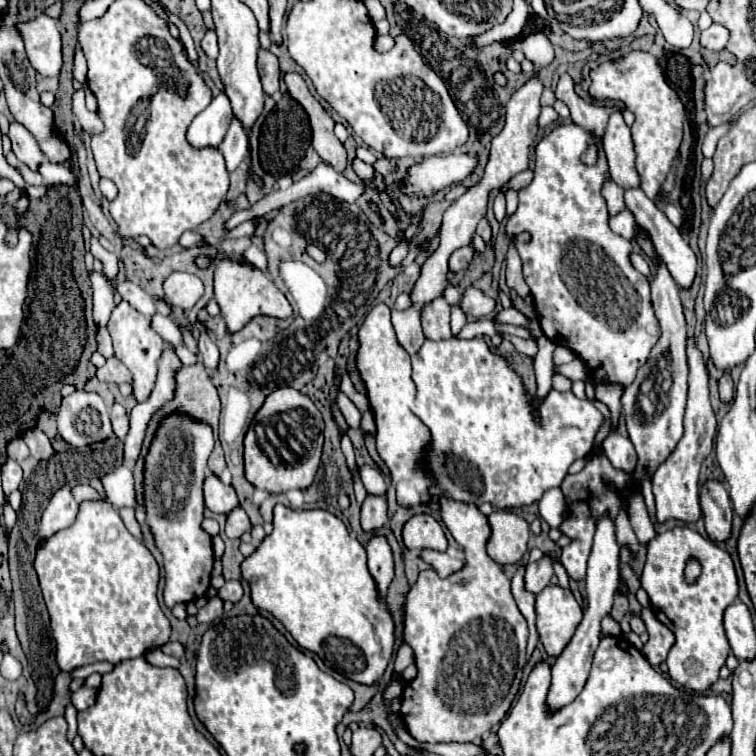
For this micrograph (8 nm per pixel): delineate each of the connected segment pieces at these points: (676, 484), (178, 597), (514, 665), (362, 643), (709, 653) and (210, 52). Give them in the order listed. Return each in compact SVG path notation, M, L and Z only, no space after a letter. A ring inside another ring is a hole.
M686 337L686 357L688 357L688 407L684 415L684 435L672 455L658 467L658 471L652 477L652 491L656 497L656 519L658 523L664 523L668 519L676 521L698 521L700 517L700 487L698 487L698 473L702 461L710 455L714 447L716 437L716 417L714 409L710 405L710 391L708 391L708 371L706 361L696 345L696 337Z
M186 413L166 415L148 447L144 461L144 511L146 523L154 535L154 543L164 557L166 585L164 603L174 607L176 603L196 601L206 595L210 587L210 573L214 565L212 539L202 531L202 481L206 459L214 447L212 427Z
M440 499L440 507L442 521L466 551L466 567L446 579L440 579L434 569L420 571L418 581L408 591L406 643L414 649L418 673L402 691L400 717L408 733L418 743L472 743L502 721L520 689L528 627L510 593L510 579L502 567L498 567L486 555L484 545L490 537L486 517L478 513L476 505L458 503L452 499Z
M276 505L272 525L272 533L266 535L256 551L240 565L242 577L250 583L252 603L280 619L294 641L302 649L320 655L326 667L336 669L336 673L352 681L374 685L382 677L392 655L394 623L386 607L378 601L376 583L366 567L364 547L350 537L346 525L336 515L324 509L294 511L284 505Z
M672 527L648 543L648 559L640 583L652 601L656 617L676 635L676 643L666 659L668 675L686 689L698 693L706 691L718 679L718 671L730 653L722 625L724 609L738 595L738 581L730 555L688 527ZM690 557L702 563L702 575L694 585L684 581L684 565Z
M208 31L204 35L204 39L200 41L204 53L210 57L210 59L216 59L218 57L218 43L216 43L216 33L214 31Z

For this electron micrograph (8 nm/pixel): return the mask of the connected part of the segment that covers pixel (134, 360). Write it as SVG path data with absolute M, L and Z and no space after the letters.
M122 301L120 305L116 305L116 309L112 311L112 317L108 321L108 331L112 335L112 343L114 343L114 353L116 357L130 369L134 383L132 383L132 391L138 403L144 403L156 383L156 371L158 371L158 359L164 351L164 341L160 339L160 335L150 327L150 321L134 311L134 307L130 307L130 303Z

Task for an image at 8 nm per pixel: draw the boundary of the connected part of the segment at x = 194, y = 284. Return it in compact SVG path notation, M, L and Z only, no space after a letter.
M172 273L164 281L164 293L170 307L188 311L204 293L202 281L192 273Z

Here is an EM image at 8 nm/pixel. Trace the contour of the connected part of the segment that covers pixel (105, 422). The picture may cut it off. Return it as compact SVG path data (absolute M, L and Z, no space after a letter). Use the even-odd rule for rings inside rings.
M84 389L64 397L58 411L58 433L72 447L84 447L110 437L112 427L102 397Z

